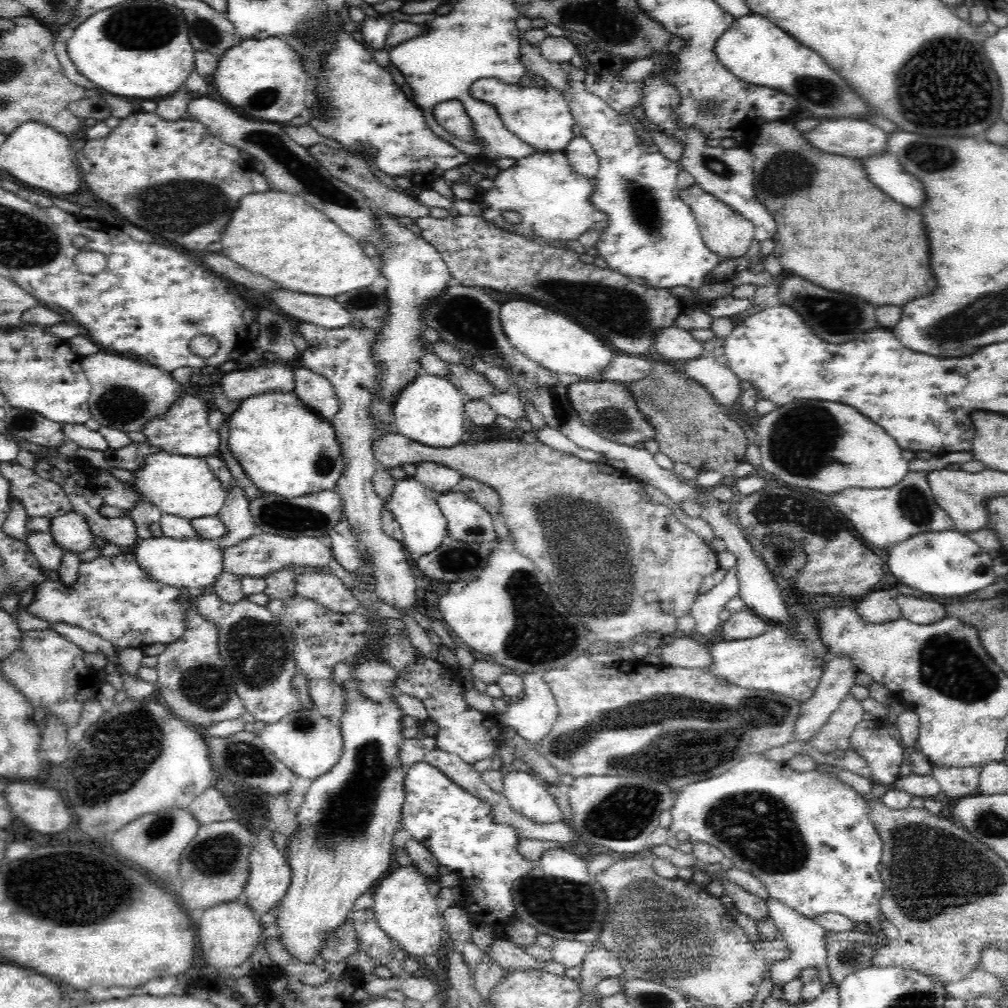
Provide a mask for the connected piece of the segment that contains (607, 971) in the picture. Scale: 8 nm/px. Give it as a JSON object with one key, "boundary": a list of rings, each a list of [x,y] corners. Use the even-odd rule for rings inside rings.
{"boundary":[[[596,944],[590,948],[590,952],[584,956],[581,964],[582,981],[581,988],[586,993],[594,993],[596,985],[603,978],[625,977],[620,961],[606,947]]]}

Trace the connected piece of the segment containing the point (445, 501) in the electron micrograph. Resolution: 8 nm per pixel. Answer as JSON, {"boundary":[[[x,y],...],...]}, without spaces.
{"boundary":[[[453,489],[437,500],[449,524],[448,536],[464,542],[491,542],[496,537],[493,516],[482,505]]]}

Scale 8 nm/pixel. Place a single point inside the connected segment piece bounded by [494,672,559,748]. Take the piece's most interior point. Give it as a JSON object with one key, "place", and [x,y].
{"place":[532,717]}

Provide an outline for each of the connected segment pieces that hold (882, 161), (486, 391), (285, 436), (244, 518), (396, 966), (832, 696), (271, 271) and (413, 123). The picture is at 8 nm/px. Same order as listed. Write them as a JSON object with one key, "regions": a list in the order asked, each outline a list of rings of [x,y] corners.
{"regions":[[[[886,152],[876,157],[876,160],[861,160],[870,168],[870,180],[878,184],[890,198],[900,204],[920,208],[926,202],[925,186],[918,177],[906,172],[898,162],[897,156]]],[[[448,363],[448,380],[461,392],[465,399],[484,399],[498,393],[486,377],[463,364]]],[[[267,390],[237,404],[228,422],[228,448],[261,494],[283,497],[335,490],[344,459],[333,424],[295,394]]],[[[234,481],[234,488],[227,492],[227,497],[225,500],[224,506],[219,510],[216,516],[226,525],[226,529],[228,532],[222,536],[216,543],[220,549],[224,550],[226,547],[230,547],[231,545],[235,545],[241,540],[250,538],[252,536],[252,531],[256,527],[249,509],[250,501],[246,499],[244,492],[236,486],[236,482]]],[[[373,909],[353,911],[352,917],[360,950],[375,958],[377,964],[388,966],[394,976],[399,976],[402,973],[401,961],[394,955],[389,957],[391,938],[380,928]]],[[[833,655],[826,660],[820,683],[814,695],[806,703],[801,704],[800,714],[798,714],[798,720],[796,720],[796,726],[794,726],[791,736],[793,741],[808,743],[812,736],[822,729],[828,718],[838,709],[842,700],[855,686],[857,672],[856,663],[846,655]]],[[[270,190],[247,195],[246,200],[234,212],[230,224],[225,226],[222,234],[222,255],[232,262],[244,266],[250,272],[260,272],[266,278],[278,282],[282,288],[302,294],[330,297],[338,296],[353,290],[372,285],[381,278],[375,259],[368,257],[359,242],[345,234],[338,224],[334,224],[328,216],[312,208],[301,197]]],[[[342,32],[340,36],[338,36],[338,46],[334,48],[332,54],[328,56],[328,62],[326,63],[326,76],[321,79],[320,86],[320,95],[324,97],[326,101],[328,101],[329,105],[329,116],[332,117],[328,120],[328,122],[322,122],[322,120],[309,120],[307,123],[315,128],[319,134],[322,136],[327,136],[328,138],[334,138],[342,144],[343,149],[346,152],[349,152],[352,155],[358,156],[358,154],[366,154],[366,156],[372,156],[372,160],[374,160],[374,164],[376,164],[376,169],[380,170],[380,174],[382,178],[391,181],[396,176],[404,176],[404,178],[409,178],[415,186],[421,187],[422,189],[427,189],[431,186],[431,184],[440,176],[444,176],[448,170],[452,170],[452,168],[458,168],[458,166],[464,166],[470,158],[466,153],[460,152],[460,150],[456,150],[455,146],[450,145],[445,140],[442,140],[437,134],[434,134],[434,131],[429,128],[427,122],[425,121],[424,113],[422,109],[416,105],[411,99],[406,97],[406,94],[402,91],[401,87],[397,86],[392,79],[392,75],[383,67],[380,68],[378,63],[374,61],[372,58],[373,51],[369,49],[365,43],[361,43],[356,41],[346,32]]]]}

